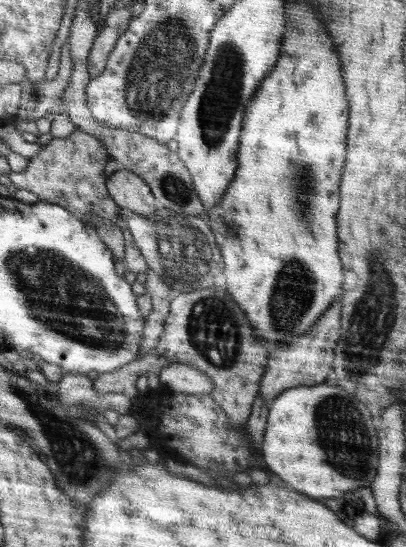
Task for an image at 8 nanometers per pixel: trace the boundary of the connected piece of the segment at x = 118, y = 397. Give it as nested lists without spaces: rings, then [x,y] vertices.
[[[63,373],[63,377],[58,382],[58,400],[66,406],[82,404],[92,412],[104,413],[105,410],[114,410],[119,415],[131,415],[134,399],[118,392],[108,392],[108,394],[98,394],[93,389],[93,380],[80,373]]]

